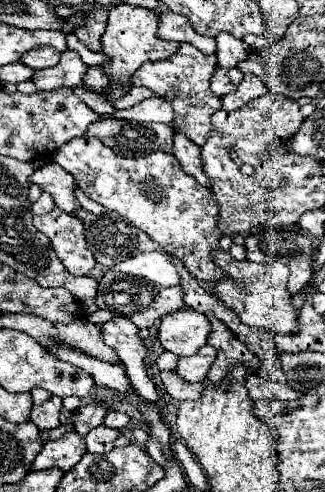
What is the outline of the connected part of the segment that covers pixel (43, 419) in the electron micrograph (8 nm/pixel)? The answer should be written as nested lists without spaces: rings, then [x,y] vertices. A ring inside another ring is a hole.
[[[33,389],[31,397],[33,399],[31,421],[41,431],[59,427],[59,411],[63,407],[61,397],[55,397],[55,395],[51,395],[49,391],[43,391],[43,389]]]

